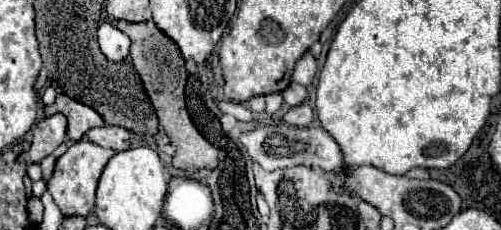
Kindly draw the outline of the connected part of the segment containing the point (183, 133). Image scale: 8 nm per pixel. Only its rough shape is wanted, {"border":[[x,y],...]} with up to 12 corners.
{"border":[[153,20],[117,22],[175,148],[177,170],[217,166],[185,108],[185,60]]}

